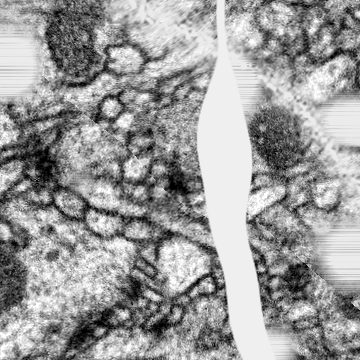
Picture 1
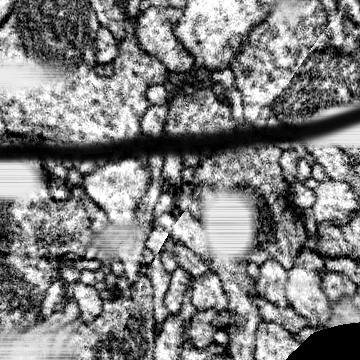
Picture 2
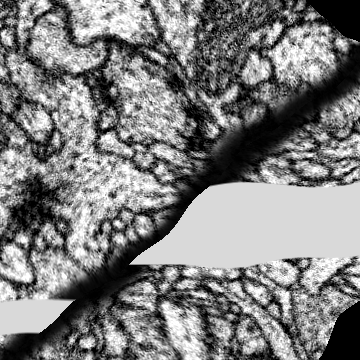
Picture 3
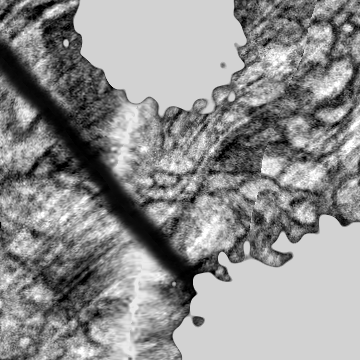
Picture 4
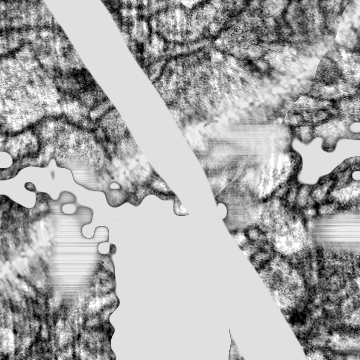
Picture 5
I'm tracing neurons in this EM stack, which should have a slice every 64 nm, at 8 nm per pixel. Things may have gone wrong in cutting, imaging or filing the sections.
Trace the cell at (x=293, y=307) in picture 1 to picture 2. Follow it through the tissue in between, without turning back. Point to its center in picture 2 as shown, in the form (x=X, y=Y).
(x=88, y=299)

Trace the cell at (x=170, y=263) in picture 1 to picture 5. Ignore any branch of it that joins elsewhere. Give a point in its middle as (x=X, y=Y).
(x=274, y=163)

